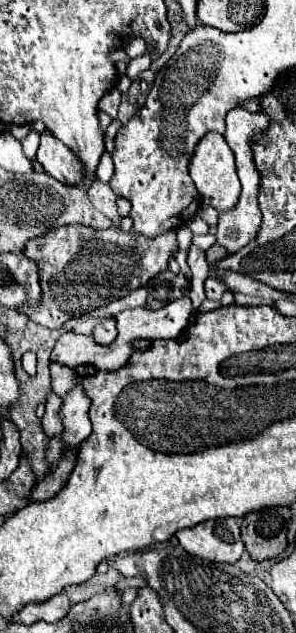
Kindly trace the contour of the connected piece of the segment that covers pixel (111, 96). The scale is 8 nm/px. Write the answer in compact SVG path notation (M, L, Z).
M112 88L112 90L106 94L106 98L100 100L98 108L100 108L102 112L106 112L110 118L116 118L116 114L118 114L118 106L120 106L120 100L122 100L120 90L118 90L118 88Z

